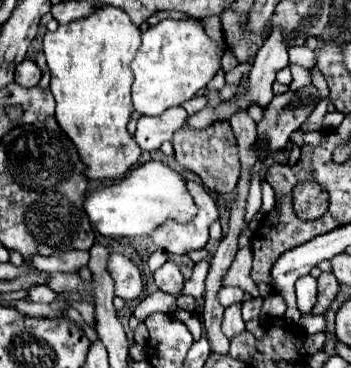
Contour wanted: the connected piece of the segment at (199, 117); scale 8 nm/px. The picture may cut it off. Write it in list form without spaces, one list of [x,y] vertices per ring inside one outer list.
[[[277,30],[277,32],[273,32],[267,40],[265,40],[265,44],[259,48],[259,52],[257,52],[257,56],[255,56],[255,62],[253,62],[253,68],[251,68],[251,72],[249,72],[249,80],[247,80],[247,90],[243,92],[243,94],[235,94],[231,100],[223,100],[223,104],[219,104],[217,108],[203,108],[203,110],[199,110],[197,114],[193,114],[193,116],[189,116],[187,118],[187,126],[191,126],[191,128],[195,128],[195,130],[203,130],[203,128],[207,128],[207,126],[211,126],[211,124],[215,124],[215,122],[219,122],[219,120],[229,120],[233,114],[237,114],[239,110],[247,110],[251,104],[257,104],[257,106],[261,106],[261,108],[265,108],[271,100],[273,100],[273,90],[271,90],[271,86],[273,86],[273,82],[275,82],[275,74],[281,70],[281,68],[285,68],[289,64],[289,60],[287,60],[287,46],[283,44],[283,36],[281,36],[281,30]]]

